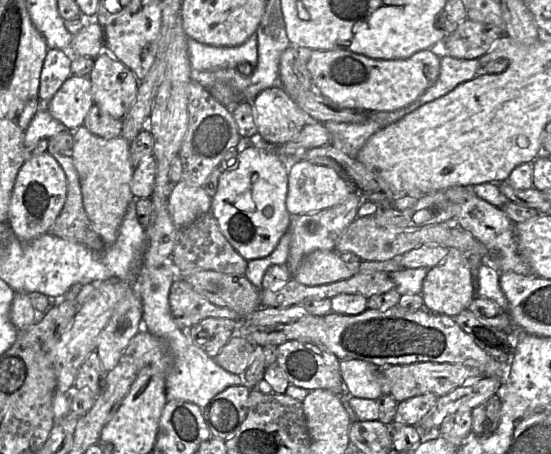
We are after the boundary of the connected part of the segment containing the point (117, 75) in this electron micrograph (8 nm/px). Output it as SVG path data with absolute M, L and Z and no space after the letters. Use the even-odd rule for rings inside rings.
M101 52L89 75L94 105L122 119L136 99L139 80L116 57Z

